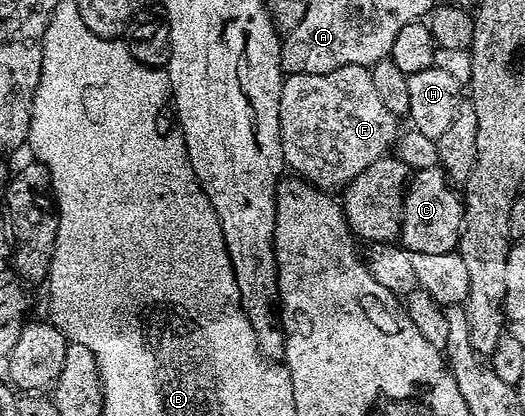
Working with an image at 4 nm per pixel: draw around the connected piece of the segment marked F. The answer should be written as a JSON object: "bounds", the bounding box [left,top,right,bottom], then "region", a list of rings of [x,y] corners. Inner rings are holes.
{"bounds":[280,65,400,191],"region":[[[349,65],[348,67],[336,67],[336,71],[328,71],[324,75],[316,75],[315,73],[296,75],[292,73],[283,80],[282,90],[280,91],[280,139],[284,147],[284,159],[291,170],[295,169],[298,172],[295,174],[301,180],[308,181],[323,191],[341,190],[350,181],[356,179],[366,167],[372,163],[376,163],[376,159],[387,156],[388,150],[398,140],[398,134],[400,132],[400,126],[398,125],[400,125],[399,118],[394,117],[392,111],[388,111],[388,107],[384,107],[383,100],[376,95],[375,86],[372,83],[372,75],[367,66]]]}

